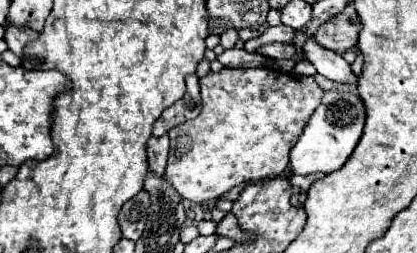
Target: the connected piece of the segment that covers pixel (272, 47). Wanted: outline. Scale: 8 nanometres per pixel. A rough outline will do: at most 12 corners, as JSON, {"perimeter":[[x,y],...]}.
{"perimeter":[[275,42],[265,44],[257,52],[265,58],[291,58],[295,46]]}

